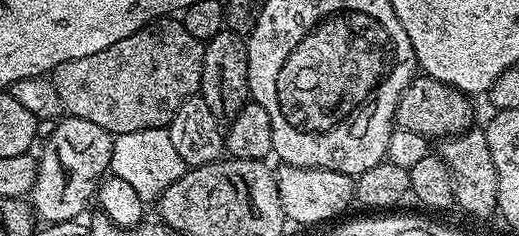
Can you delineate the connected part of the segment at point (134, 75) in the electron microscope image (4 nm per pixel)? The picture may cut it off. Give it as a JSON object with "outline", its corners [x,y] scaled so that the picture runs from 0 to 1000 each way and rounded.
{"outline":[[[320,68],[198,220],[114,271],[98,326],[119,453],[139,496],[175,508],[210,568],[318,542],[347,445],[385,386],[393,212],[391,182],[360,136],[355,89]]]}

